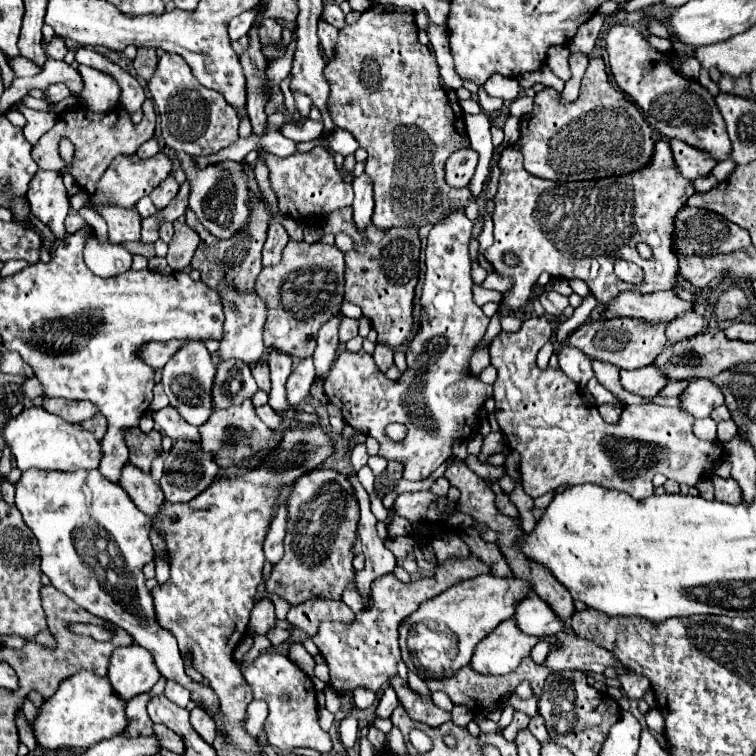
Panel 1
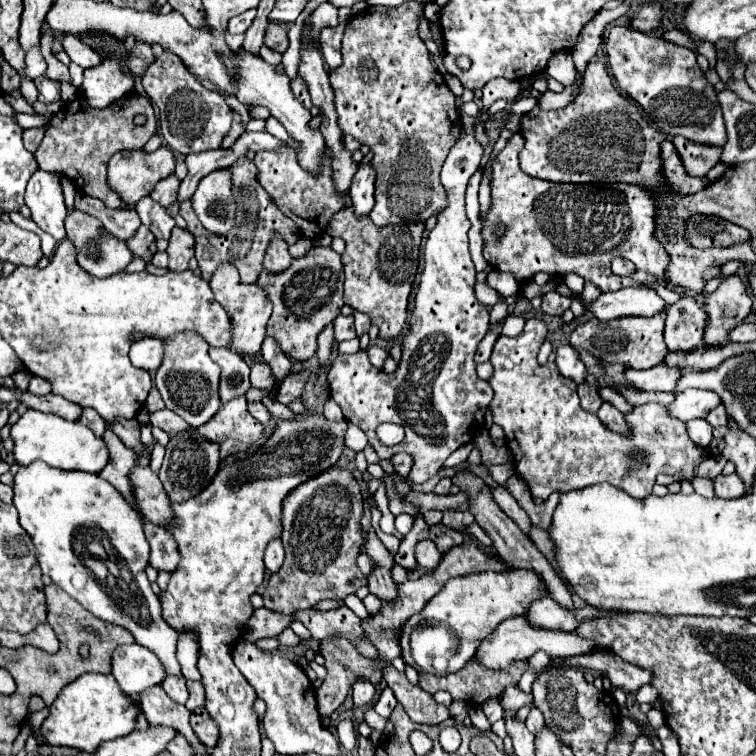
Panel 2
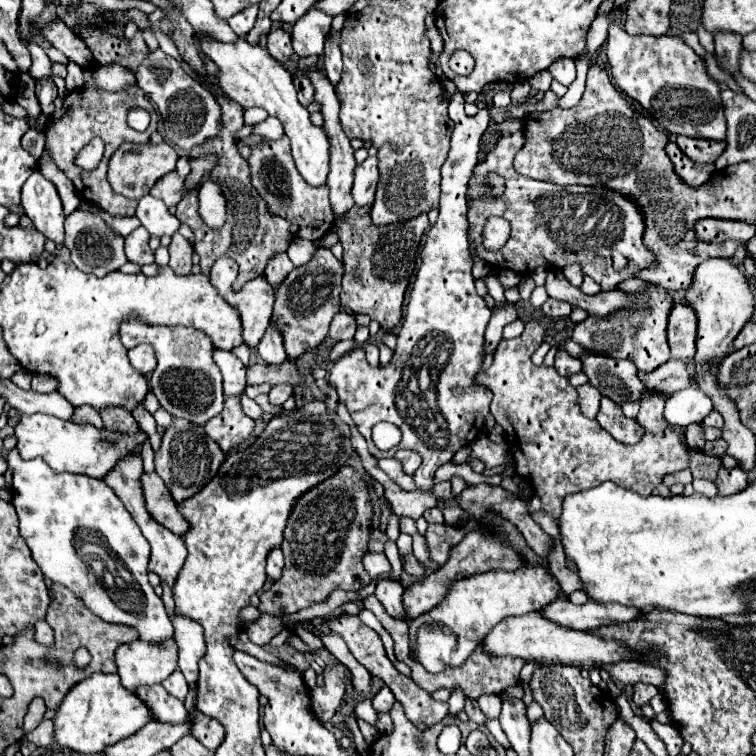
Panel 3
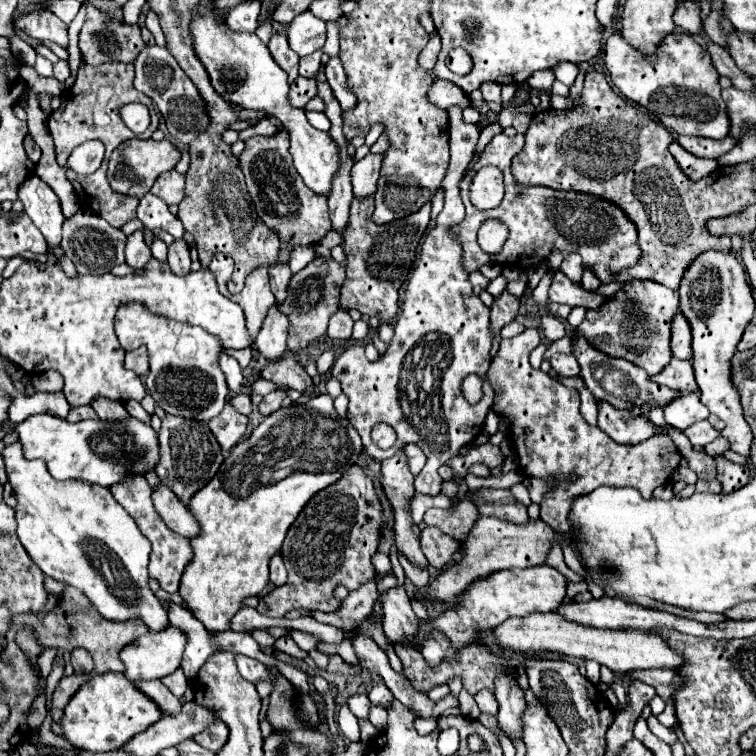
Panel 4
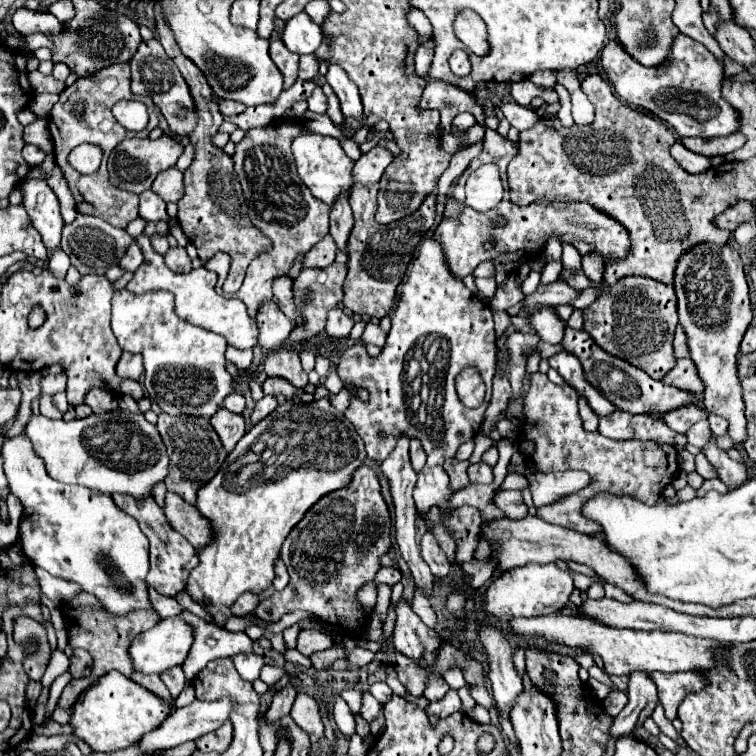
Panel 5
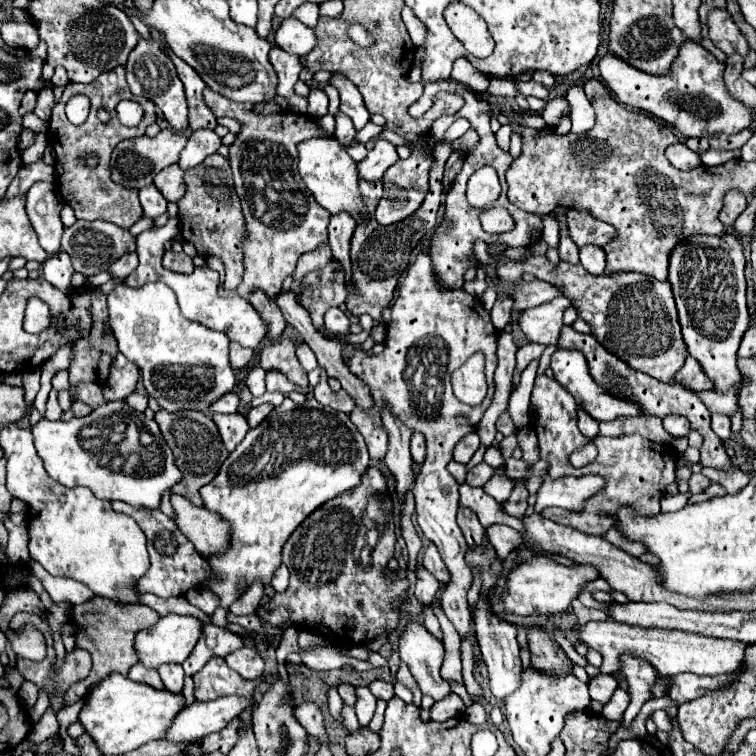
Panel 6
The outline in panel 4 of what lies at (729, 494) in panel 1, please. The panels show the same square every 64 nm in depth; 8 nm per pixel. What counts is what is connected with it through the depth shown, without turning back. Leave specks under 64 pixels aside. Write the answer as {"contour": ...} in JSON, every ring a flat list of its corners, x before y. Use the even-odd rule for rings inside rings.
{"contour":[[714,456,716,468,718,468,718,480,722,482,724,492,734,492,736,488,742,488,750,480,750,470,748,466,734,464,726,460,724,456]]}

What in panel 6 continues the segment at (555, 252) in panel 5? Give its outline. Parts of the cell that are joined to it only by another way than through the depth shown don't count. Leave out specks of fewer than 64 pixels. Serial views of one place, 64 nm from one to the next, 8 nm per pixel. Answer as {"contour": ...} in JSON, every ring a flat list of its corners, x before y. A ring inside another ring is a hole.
{"contour":[[550,216,544,218,544,232,542,238,548,242,548,246,558,246,558,222]]}

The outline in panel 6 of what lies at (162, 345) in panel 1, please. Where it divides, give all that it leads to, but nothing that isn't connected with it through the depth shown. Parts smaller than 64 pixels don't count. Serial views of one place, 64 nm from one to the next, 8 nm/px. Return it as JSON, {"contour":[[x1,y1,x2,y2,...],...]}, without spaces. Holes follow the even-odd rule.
{"contour":[[116,354,110,366,110,376,108,376,108,384,102,388,104,398,108,402,112,400,124,400,128,394,132,394,136,390,140,378,140,370,136,368,136,364,130,364,124,354]]}

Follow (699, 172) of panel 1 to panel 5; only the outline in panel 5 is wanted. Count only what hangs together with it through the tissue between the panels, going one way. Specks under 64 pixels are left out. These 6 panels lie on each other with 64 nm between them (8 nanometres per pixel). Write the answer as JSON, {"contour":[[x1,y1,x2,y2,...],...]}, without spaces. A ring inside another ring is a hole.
{"contour":[[734,132,730,136,720,136,720,138,710,138,710,140,704,140,704,138,682,138,682,144,696,152,696,154,702,154,702,156,726,156,738,148,744,146,744,134,742,132]]}

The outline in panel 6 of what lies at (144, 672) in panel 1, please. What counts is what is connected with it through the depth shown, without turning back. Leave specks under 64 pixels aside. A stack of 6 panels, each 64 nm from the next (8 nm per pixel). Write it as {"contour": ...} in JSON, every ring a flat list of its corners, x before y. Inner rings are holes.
{"contour":[[162,616,152,628,146,628,136,636,140,662,148,668,158,668,168,662,182,664,194,650,202,628,204,622,194,616]]}

